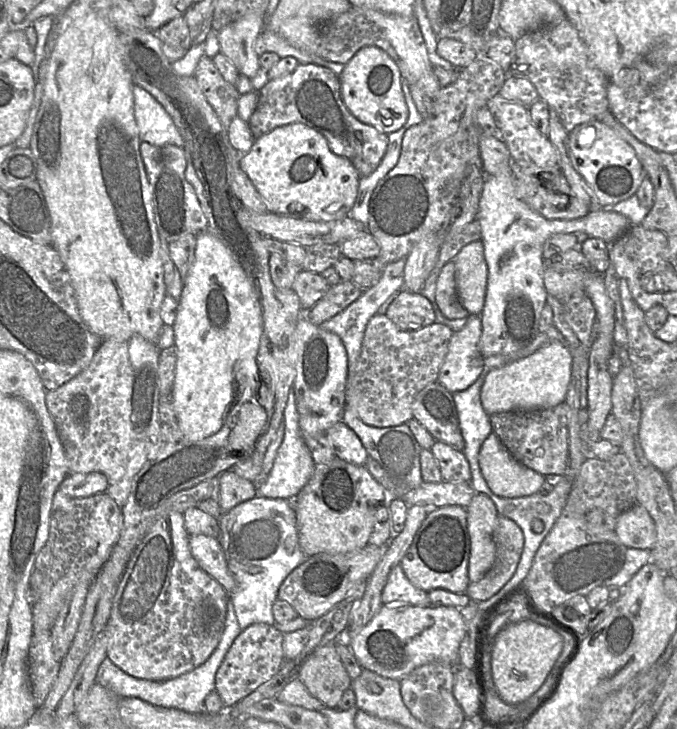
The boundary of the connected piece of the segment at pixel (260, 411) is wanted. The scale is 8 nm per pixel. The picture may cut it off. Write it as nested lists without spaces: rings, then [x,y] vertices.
[[[257,399],[240,402],[237,424],[230,432],[229,447],[233,452],[249,454],[259,439],[266,422],[266,411]]]

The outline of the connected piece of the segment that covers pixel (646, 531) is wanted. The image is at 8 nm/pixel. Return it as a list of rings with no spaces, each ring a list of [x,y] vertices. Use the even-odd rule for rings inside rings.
[[[635,504],[616,518],[615,532],[628,548],[650,551],[656,543],[654,521],[648,511],[639,504]]]

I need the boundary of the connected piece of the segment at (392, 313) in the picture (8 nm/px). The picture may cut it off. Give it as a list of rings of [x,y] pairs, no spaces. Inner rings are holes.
[[[405,289],[389,306],[387,317],[403,330],[418,330],[436,322],[436,315],[430,301],[421,292]]]

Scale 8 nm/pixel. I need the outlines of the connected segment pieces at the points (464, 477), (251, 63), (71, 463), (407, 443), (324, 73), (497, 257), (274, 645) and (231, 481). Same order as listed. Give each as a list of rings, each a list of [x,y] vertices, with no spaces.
[[[435,441],[430,451],[438,462],[445,482],[470,482],[470,466],[462,451],[441,441]]]
[[[249,14],[218,31],[220,50],[240,75],[254,78],[261,66],[254,44],[266,26],[266,14]]]
[[[135,334],[124,341],[113,339],[102,340],[101,345],[93,356],[90,364],[81,373],[59,388],[46,392],[46,406],[55,424],[57,434],[63,446],[70,473],[100,472],[104,474],[108,479],[108,488],[105,493],[112,497],[120,508],[122,508],[127,501],[135,475],[140,471],[146,462],[152,461],[157,457],[161,448],[162,434],[158,413],[160,401],[158,375],[160,352],[161,350],[159,350],[157,344],[146,340],[139,334]]]
[[[345,404],[343,419],[358,436],[367,453],[394,479],[399,487],[414,489],[423,483],[420,467],[421,447],[406,423],[378,428],[364,423],[354,409]]]
[[[313,63],[299,64],[291,73],[268,81],[259,90],[257,106],[248,121],[255,140],[277,127],[293,123],[302,123],[320,132],[326,138],[332,152],[349,159],[360,177],[373,173],[387,150],[388,135],[360,122],[349,112],[342,100],[340,77],[327,67]]]
[[[512,173],[486,175],[476,218],[487,263],[487,286],[481,317],[479,347],[484,358],[510,354],[528,346],[538,334],[540,314],[547,292],[543,283],[542,247],[554,234],[568,233],[594,237],[613,243],[632,224],[624,215],[611,209],[595,209],[573,220],[549,220],[530,208],[515,195]]]
[[[256,623],[241,630],[227,651],[215,676],[215,690],[225,708],[231,708],[272,679],[284,661],[283,633],[273,626]]]
[[[232,470],[225,471],[219,476],[220,506],[222,513],[228,512],[242,502],[256,495],[256,485]]]

